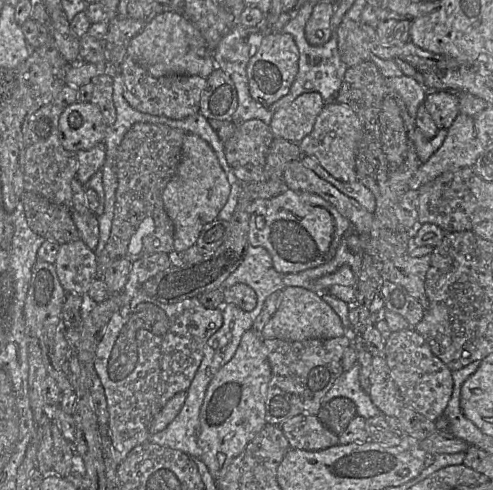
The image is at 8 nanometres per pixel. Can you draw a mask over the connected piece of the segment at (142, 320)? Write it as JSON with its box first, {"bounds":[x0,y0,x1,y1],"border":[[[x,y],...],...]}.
{"bounds":[94,253,223,465],"border":[[[155,253],[132,262],[123,289],[127,303],[113,314],[97,347],[94,368],[107,399],[117,465],[133,448],[149,440],[150,425],[164,405],[177,393],[188,390],[207,341],[223,324],[221,309],[206,308],[198,298],[164,304],[144,292],[143,284],[170,266],[168,253]]]}

